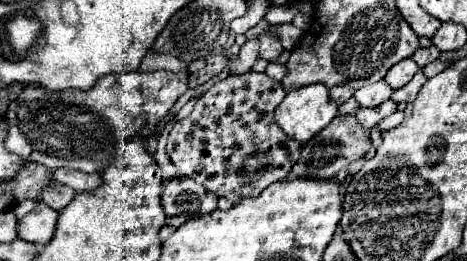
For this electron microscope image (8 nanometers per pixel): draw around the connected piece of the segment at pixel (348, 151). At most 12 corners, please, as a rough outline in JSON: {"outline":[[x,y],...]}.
{"outline":[[339,115],[303,145],[291,177],[333,179],[369,151],[369,129]]}

